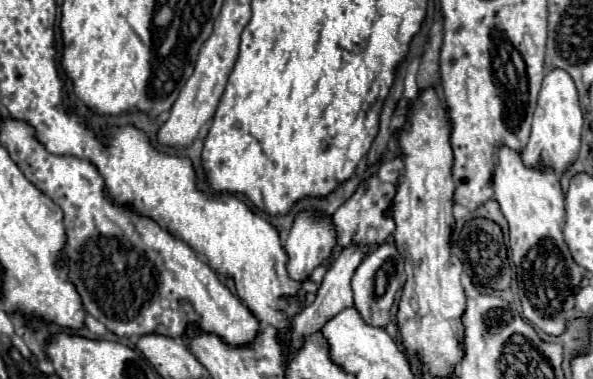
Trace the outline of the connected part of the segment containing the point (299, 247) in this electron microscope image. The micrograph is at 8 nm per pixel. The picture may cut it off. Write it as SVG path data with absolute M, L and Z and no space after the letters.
M301 212L289 236L283 242L287 252L287 274L295 282L303 282L331 254L335 246L335 228L331 218L313 212Z

